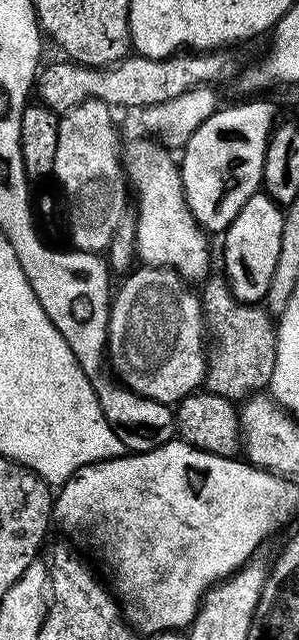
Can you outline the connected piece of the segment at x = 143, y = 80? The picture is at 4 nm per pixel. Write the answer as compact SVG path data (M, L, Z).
M228 50L178 53L172 57L153 60L149 57L131 55L116 66L84 66L69 59L47 64L36 78L35 93L38 100L62 115L86 99L101 99L111 107L137 107L144 109L150 105L176 98L185 91L199 85L217 85L217 82L238 74L237 59Z

